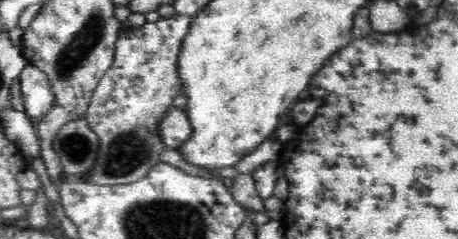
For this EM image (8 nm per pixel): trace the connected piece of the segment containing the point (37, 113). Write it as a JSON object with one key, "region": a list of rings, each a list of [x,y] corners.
{"region":[[[28,63],[18,80],[24,99],[25,113],[31,122],[38,122],[54,106],[54,95],[48,77],[41,69]]]}

